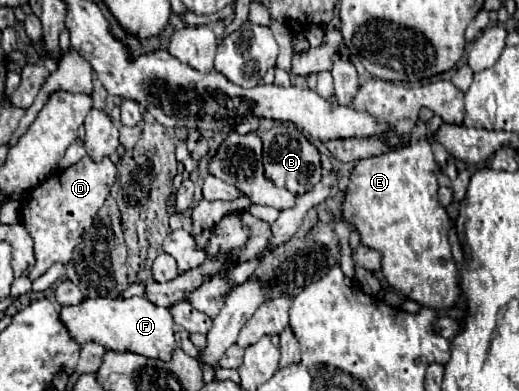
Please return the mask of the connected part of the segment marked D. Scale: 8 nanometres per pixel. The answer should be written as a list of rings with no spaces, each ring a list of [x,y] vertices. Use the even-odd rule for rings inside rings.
[[[83,156],[75,166],[49,176],[43,184],[33,188],[21,202],[21,224],[27,228],[35,242],[35,266],[29,274],[31,280],[45,274],[55,262],[67,264],[75,246],[85,230],[91,228],[97,210],[103,206],[113,182],[117,178],[115,164],[109,158],[93,162]]]

